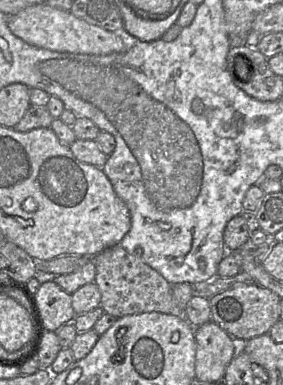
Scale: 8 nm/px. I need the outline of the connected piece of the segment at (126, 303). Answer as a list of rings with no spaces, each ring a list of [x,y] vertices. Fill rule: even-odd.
[[[120,244],[113,246],[92,258],[96,268],[95,283],[101,293],[100,307],[104,313],[116,318],[148,312],[174,313],[172,285],[156,270],[147,265],[136,254],[126,251]]]

